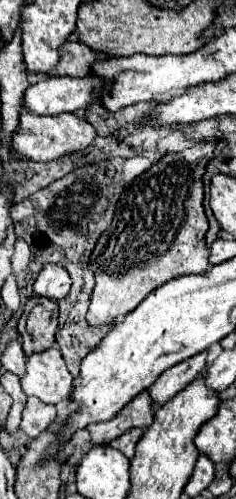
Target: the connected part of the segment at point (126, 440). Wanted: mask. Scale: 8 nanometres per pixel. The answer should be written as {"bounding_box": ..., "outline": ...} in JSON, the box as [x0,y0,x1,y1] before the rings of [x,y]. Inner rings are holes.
{"bounding_box":[110,428,142,458],"outline":[[[132,428],[132,430],[124,432],[120,438],[114,438],[114,440],[110,442],[110,446],[116,448],[116,450],[120,450],[126,458],[132,458],[132,456],[134,456],[134,446],[136,446],[136,442],[140,440],[140,436],[142,436],[142,430]]]}

